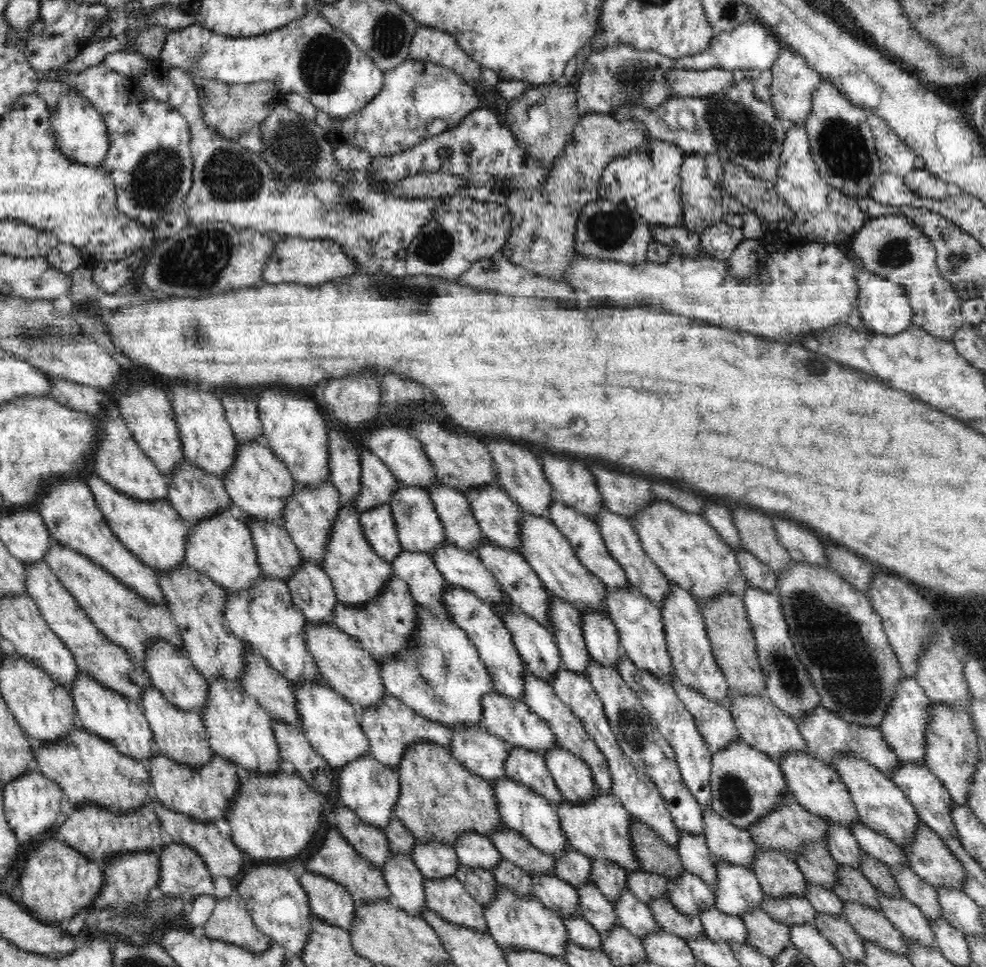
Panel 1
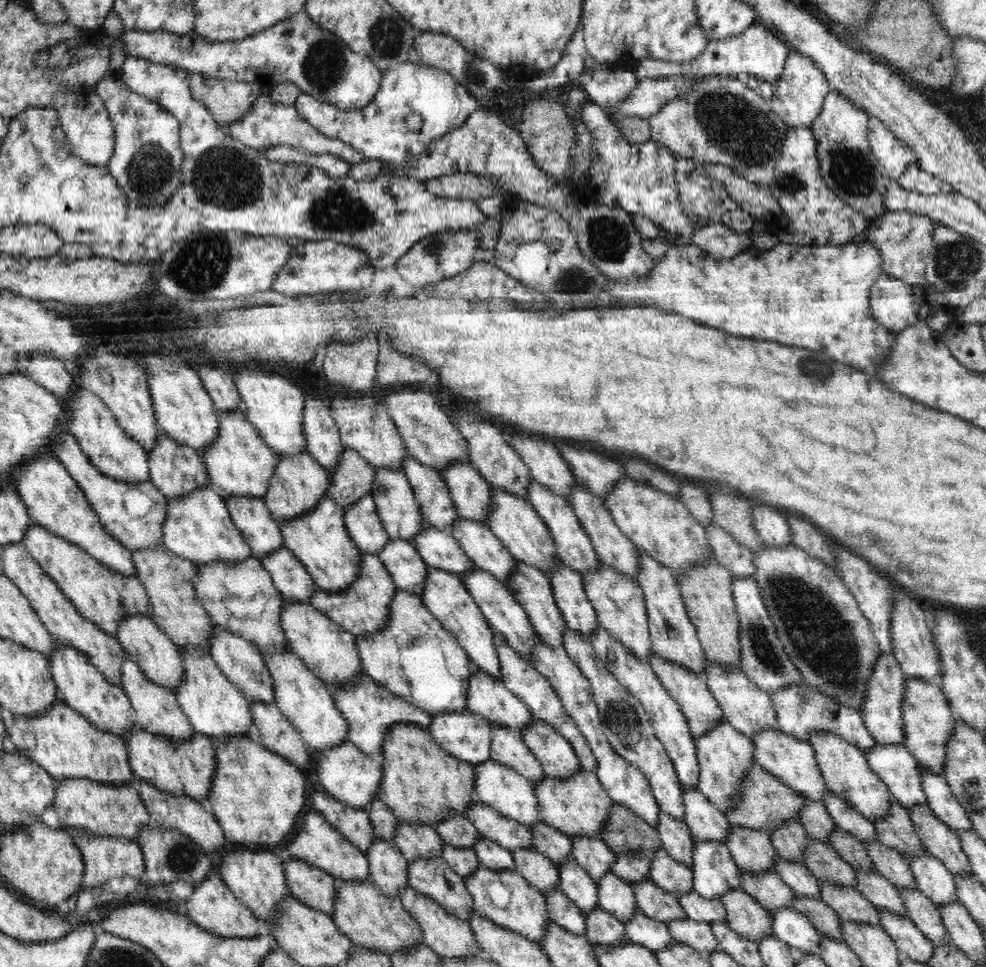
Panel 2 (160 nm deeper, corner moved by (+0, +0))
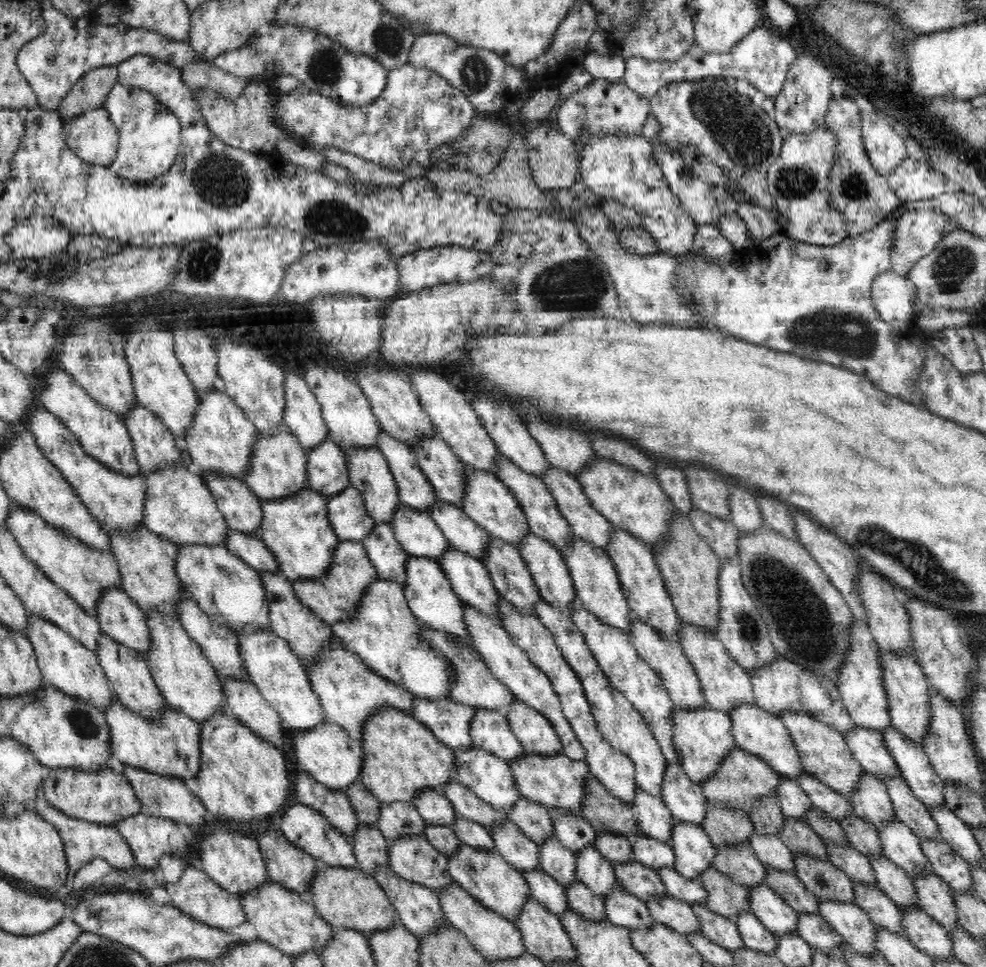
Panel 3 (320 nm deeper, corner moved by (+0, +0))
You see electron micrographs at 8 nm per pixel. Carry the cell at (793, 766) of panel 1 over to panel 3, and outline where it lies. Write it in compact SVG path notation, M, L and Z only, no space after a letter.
M738 704L738 706L734 707L730 716L736 746L741 750L756 754L780 776L786 776L793 781L797 781L798 776L802 772L806 772L800 757L798 757L798 751L796 751L796 745L792 741L792 735L786 731L786 726L784 726L779 717L775 717L774 714L763 710L756 704Z

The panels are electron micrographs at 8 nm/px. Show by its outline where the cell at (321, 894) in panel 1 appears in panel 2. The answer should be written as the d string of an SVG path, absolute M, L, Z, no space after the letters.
M290 854L282 855L285 868L285 884L293 897L309 907L331 916L334 910L336 879L322 869Z

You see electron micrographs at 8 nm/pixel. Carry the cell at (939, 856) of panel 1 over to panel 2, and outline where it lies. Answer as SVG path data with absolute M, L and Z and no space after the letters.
M894 801L882 819L874 821L878 841L884 846L896 850L904 858L906 856L918 856L928 854L926 847L922 845L918 833L914 830L910 820L909 809L903 807L898 801Z

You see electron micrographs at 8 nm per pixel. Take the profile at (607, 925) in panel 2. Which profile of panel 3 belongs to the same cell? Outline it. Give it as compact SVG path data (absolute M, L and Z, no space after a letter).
M576 879L565 888L565 893L569 907L582 915L582 918L592 921L607 919L604 898L595 895L582 881Z

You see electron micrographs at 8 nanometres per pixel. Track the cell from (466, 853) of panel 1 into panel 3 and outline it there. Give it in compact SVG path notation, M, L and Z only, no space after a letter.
M420 789L411 803L418 809L426 823L446 825L451 828L455 821L455 808L442 791Z

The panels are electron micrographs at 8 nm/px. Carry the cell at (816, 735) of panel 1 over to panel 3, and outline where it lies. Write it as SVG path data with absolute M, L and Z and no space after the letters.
M780 655L767 665L756 667L748 673L756 705L774 714L775 717L779 717L784 710L808 712L819 722L830 725L842 734L856 728L832 679L816 674Z

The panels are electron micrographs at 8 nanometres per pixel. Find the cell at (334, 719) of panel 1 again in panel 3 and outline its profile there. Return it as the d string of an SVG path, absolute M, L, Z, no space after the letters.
M248 626L237 632L239 653L249 680L257 686L269 706L282 719L286 730L312 730L312 726L324 724L326 713L312 690L303 659L294 654L287 640L280 638L271 629L250 629Z

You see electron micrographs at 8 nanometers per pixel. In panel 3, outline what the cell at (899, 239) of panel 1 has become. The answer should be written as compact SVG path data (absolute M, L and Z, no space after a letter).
M903 209L898 213L895 225L895 238L893 250L891 251L891 270L907 276L910 270L912 270L924 256L931 254L939 243L942 242L945 237L948 237L948 234L951 234L958 228L956 219L952 220L950 217L946 217L946 215L938 209Z

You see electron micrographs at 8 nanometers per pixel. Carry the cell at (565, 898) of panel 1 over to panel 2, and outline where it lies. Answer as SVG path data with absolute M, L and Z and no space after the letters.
M516 850L511 852L515 868L534 889L549 893L559 888L558 867L538 850Z

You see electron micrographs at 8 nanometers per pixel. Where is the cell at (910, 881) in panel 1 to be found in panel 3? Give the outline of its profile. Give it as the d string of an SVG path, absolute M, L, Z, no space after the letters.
M854 813L849 814L849 818L839 821L846 837L850 840L850 845L856 848L864 856L883 856L882 841L877 833L876 826L872 823L864 822Z

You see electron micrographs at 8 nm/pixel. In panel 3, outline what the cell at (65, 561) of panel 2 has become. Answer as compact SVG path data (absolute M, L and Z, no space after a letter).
M13 504L5 525L21 545L24 554L34 561L52 582L61 589L66 589L80 607L84 607L84 611L88 611L93 617L97 615L97 600L106 589L122 589L119 564L110 551L86 545L63 529L53 527L34 511L20 505Z

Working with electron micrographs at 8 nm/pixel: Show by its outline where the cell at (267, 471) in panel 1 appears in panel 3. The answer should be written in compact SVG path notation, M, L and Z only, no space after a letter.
M213 390L198 395L199 405L193 414L192 424L185 430L182 445L191 456L191 462L198 464L202 470L242 479L249 467L259 431L226 392Z

